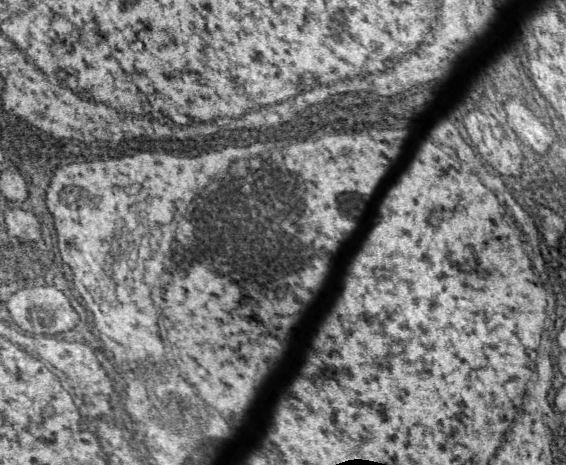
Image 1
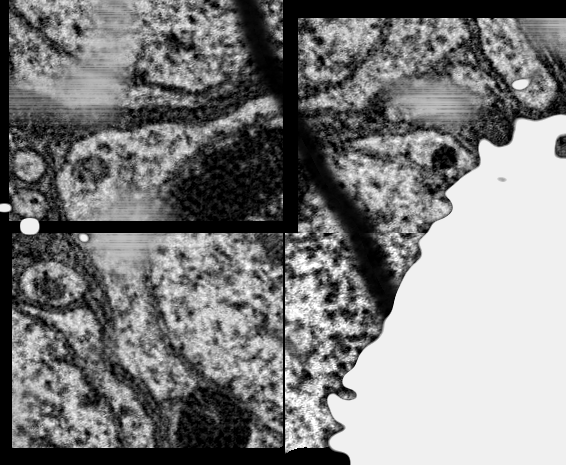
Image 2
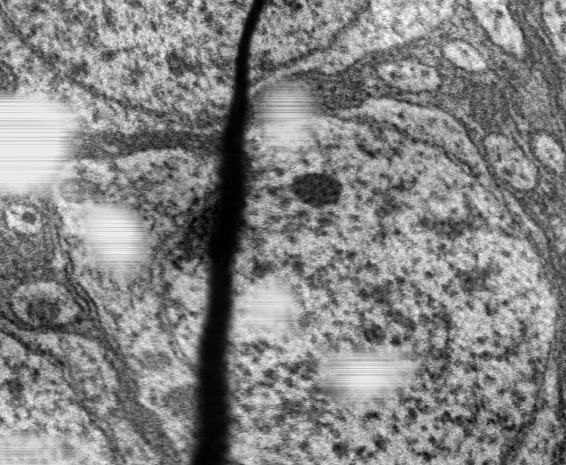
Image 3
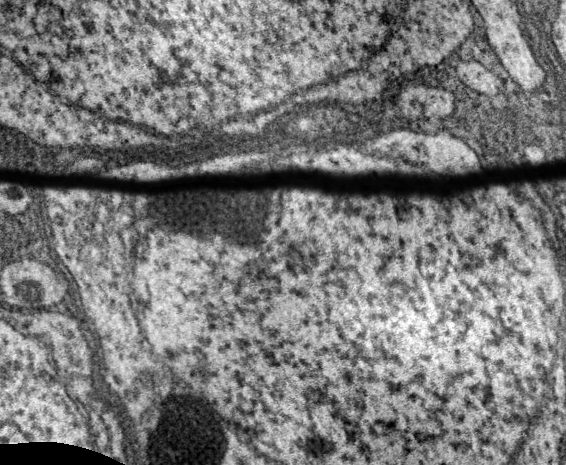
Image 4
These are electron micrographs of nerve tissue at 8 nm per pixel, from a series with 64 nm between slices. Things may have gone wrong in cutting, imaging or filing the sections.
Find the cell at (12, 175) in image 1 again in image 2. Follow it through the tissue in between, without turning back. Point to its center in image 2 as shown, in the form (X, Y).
(29, 166)

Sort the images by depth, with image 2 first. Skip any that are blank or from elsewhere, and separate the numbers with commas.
2, 4, 3, 1

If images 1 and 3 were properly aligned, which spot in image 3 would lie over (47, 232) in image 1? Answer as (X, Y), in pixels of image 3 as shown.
(46, 225)

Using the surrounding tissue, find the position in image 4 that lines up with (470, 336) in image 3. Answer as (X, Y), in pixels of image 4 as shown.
(478, 321)

